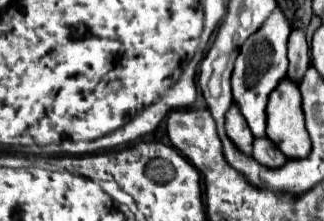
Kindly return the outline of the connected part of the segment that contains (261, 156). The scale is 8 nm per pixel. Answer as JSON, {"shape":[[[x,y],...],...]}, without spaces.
{"shape":[[[255,138],[253,140],[253,158],[257,158],[257,162],[261,162],[269,168],[279,168],[287,160],[285,154],[269,138]]]}

